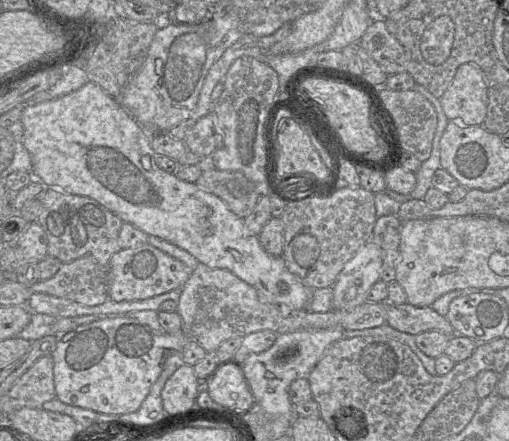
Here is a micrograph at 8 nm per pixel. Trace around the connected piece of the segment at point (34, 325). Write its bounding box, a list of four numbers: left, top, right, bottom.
[17,288,182,343]

